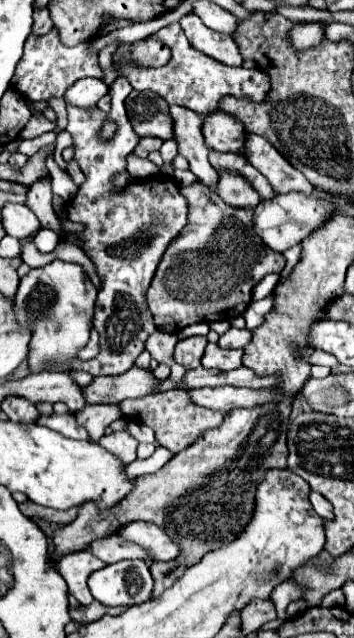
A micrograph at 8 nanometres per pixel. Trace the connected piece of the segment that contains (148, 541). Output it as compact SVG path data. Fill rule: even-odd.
M128 523L118 531L118 535L144 547L152 557L156 557L156 561L172 561L180 555L180 545L152 523Z

